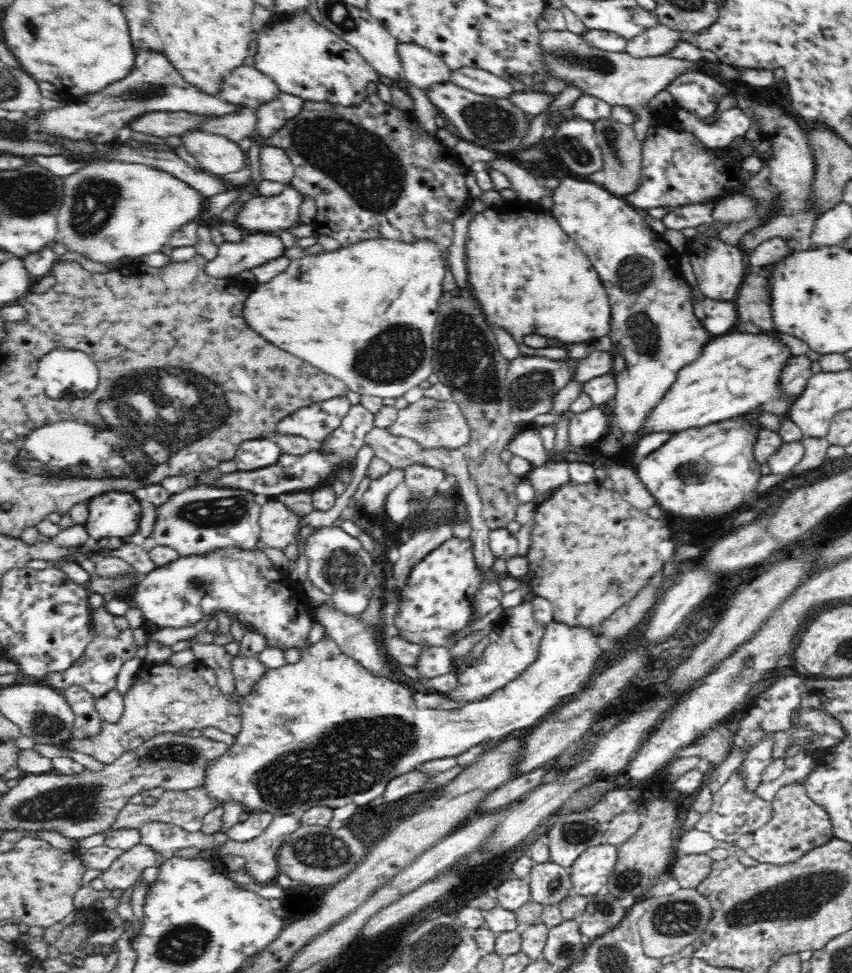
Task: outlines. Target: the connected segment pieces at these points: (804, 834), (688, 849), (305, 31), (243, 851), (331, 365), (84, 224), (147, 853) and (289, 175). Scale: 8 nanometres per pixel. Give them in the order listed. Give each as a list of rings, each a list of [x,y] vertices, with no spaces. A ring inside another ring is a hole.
[[[787,783],[780,787],[771,803],[774,806],[772,820],[753,834],[754,843],[744,851],[758,863],[768,862],[780,866],[786,862],[796,862],[806,851],[822,846],[834,837],[829,816],[806,797],[803,784]]]
[[[694,828],[688,832],[677,833],[674,845],[674,857],[683,854],[708,854],[713,848],[726,848],[733,854],[740,852],[732,842],[714,840],[710,834]]]
[[[308,7],[288,11],[277,20],[273,17],[263,30],[260,28],[257,33],[258,52],[254,58],[254,68],[258,68],[260,72],[272,78],[280,86],[279,89],[282,92],[295,94],[305,101],[328,102],[345,107],[355,107],[367,97],[368,82],[380,80],[379,74],[356,48],[337,36],[329,27],[322,26],[318,20],[314,20]]]
[[[297,814],[275,816],[260,836],[245,840],[244,842],[230,839],[220,848],[218,855],[236,854],[242,857],[245,861],[244,872],[252,878],[252,884],[273,884],[277,880],[280,872],[278,860],[279,848],[283,842],[286,842],[289,834],[292,834],[299,826]]]
[[[370,238],[370,240],[351,243],[350,246],[338,248],[334,252],[325,251],[323,254],[316,254],[316,256],[302,256],[302,258],[291,260],[290,266],[270,282],[259,283],[255,286],[254,293],[250,294],[249,300],[245,303],[244,315],[250,327],[266,337],[268,341],[306,361],[307,365],[314,366],[316,370],[334,376],[352,392],[361,394],[361,396],[398,398],[406,394],[411,388],[420,386],[424,380],[428,380],[428,377],[433,374],[433,358],[436,354],[433,350],[434,342],[432,338],[433,330],[437,324],[437,316],[439,315],[439,300],[444,294],[442,280],[445,273],[444,256],[432,242],[417,241],[416,243],[407,244],[406,242],[386,238]],[[404,326],[416,326],[416,330],[420,334],[410,336],[410,332],[414,332],[414,330],[412,328],[404,330]]]
[[[98,160],[76,174],[63,177],[63,181],[64,196],[57,214],[58,242],[68,252],[80,254],[94,264],[114,264],[124,257],[128,261],[138,261],[146,254],[160,252],[178,228],[187,222],[199,221],[206,200],[198,190],[169,172],[147,164],[118,160]]]
[[[144,843],[128,849],[113,864],[102,872],[99,877],[104,883],[107,892],[120,888],[126,890],[138,878],[144,868],[150,866],[163,866],[166,859],[164,856],[152,852]]]
[[[273,146],[261,148],[260,156],[260,176],[263,180],[276,183],[288,184],[295,175],[294,165],[283,153],[283,150]]]

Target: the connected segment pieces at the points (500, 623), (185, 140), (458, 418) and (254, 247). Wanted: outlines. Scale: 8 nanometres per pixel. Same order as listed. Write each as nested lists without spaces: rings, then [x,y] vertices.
[[[524,600],[518,606],[504,609],[488,632],[488,646],[474,664],[464,672],[457,673],[458,688],[444,694],[446,697],[464,702],[476,702],[490,696],[492,691],[502,688],[517,676],[520,676],[538,656],[539,646],[545,633],[545,626],[536,621],[534,605]]]
[[[204,129],[180,135],[180,144],[199,162],[201,170],[214,175],[240,171],[248,166],[246,153],[236,142]]]
[[[426,396],[398,409],[396,418],[385,429],[390,436],[413,440],[422,450],[458,450],[471,439],[469,422],[456,401]]]
[[[264,233],[249,234],[244,236],[240,242],[222,242],[218,246],[218,254],[214,260],[208,262],[206,271],[213,278],[228,278],[247,273],[250,268],[256,268],[260,264],[266,264],[274,258],[280,258],[284,255],[284,244],[275,235]]]

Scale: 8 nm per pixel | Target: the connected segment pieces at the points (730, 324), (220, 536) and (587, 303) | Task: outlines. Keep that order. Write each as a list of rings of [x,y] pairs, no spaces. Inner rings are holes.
[[[704,298],[701,305],[704,308],[704,328],[712,336],[719,336],[724,333],[733,332],[737,313],[732,301],[718,301]]]
[[[208,484],[189,487],[180,494],[170,498],[156,508],[157,518],[150,536],[158,545],[170,546],[178,551],[182,557],[202,556],[214,550],[228,547],[242,550],[256,550],[259,541],[260,526],[258,523],[260,506],[254,501],[255,495],[242,490],[222,490],[212,488]]]
[[[518,200],[512,220],[502,222],[494,212],[485,210],[475,213],[470,219],[468,229],[466,266],[469,285],[488,322],[508,330],[517,342],[520,354],[567,360],[570,344],[588,341],[588,336],[592,332],[598,336],[608,335],[608,324],[610,324],[608,294],[586,254],[576,246],[570,236],[564,233],[551,211],[537,206],[526,208]],[[528,334],[540,334],[552,338],[554,344],[543,348],[531,348],[523,341],[524,336]]]

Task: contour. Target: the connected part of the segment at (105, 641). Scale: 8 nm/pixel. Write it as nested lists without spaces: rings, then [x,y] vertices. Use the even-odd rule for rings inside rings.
[[[103,607],[93,610],[93,639],[86,647],[85,654],[74,662],[65,673],[50,674],[48,684],[59,691],[72,684],[78,684],[89,690],[95,697],[101,697],[117,688],[118,674],[121,666],[136,658],[138,646],[132,637],[132,629],[124,616],[110,616]]]

